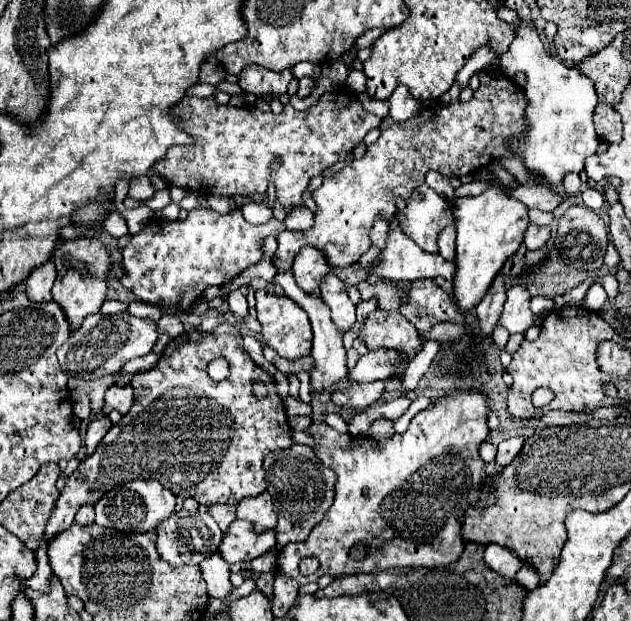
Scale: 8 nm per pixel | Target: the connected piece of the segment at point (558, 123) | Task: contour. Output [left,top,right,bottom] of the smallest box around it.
[501,18,599,188]

